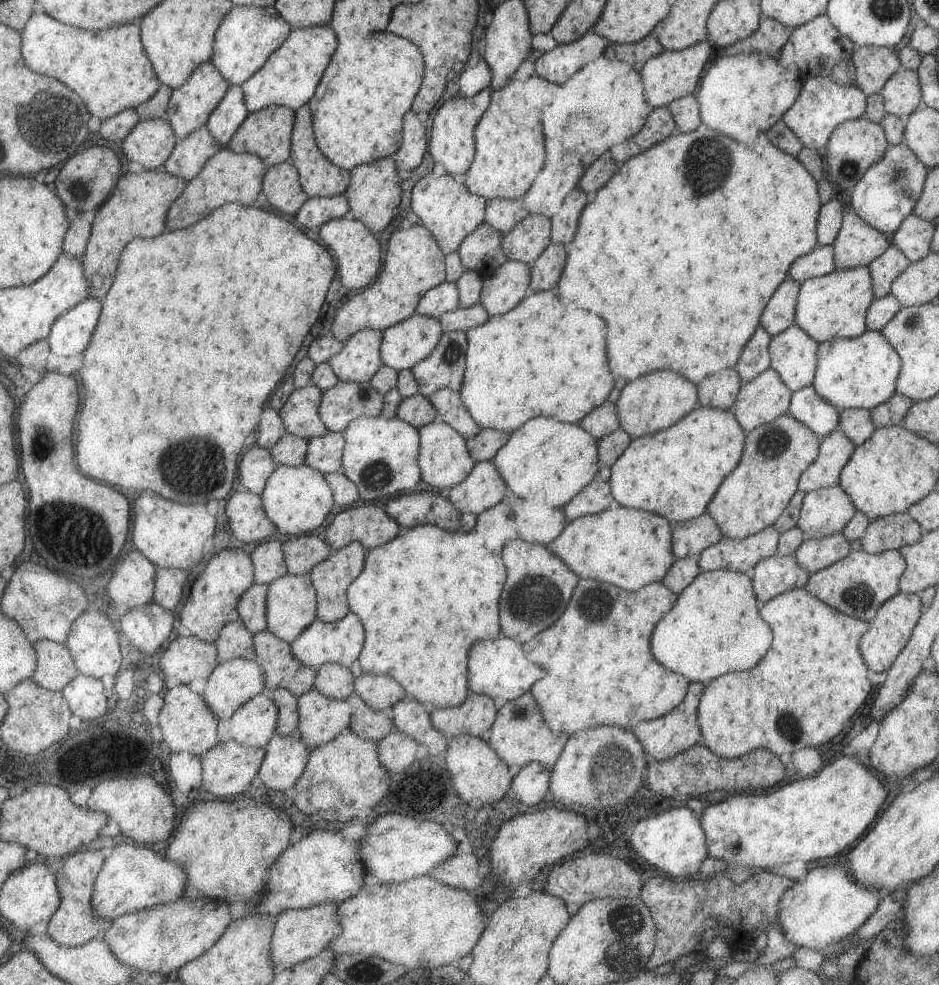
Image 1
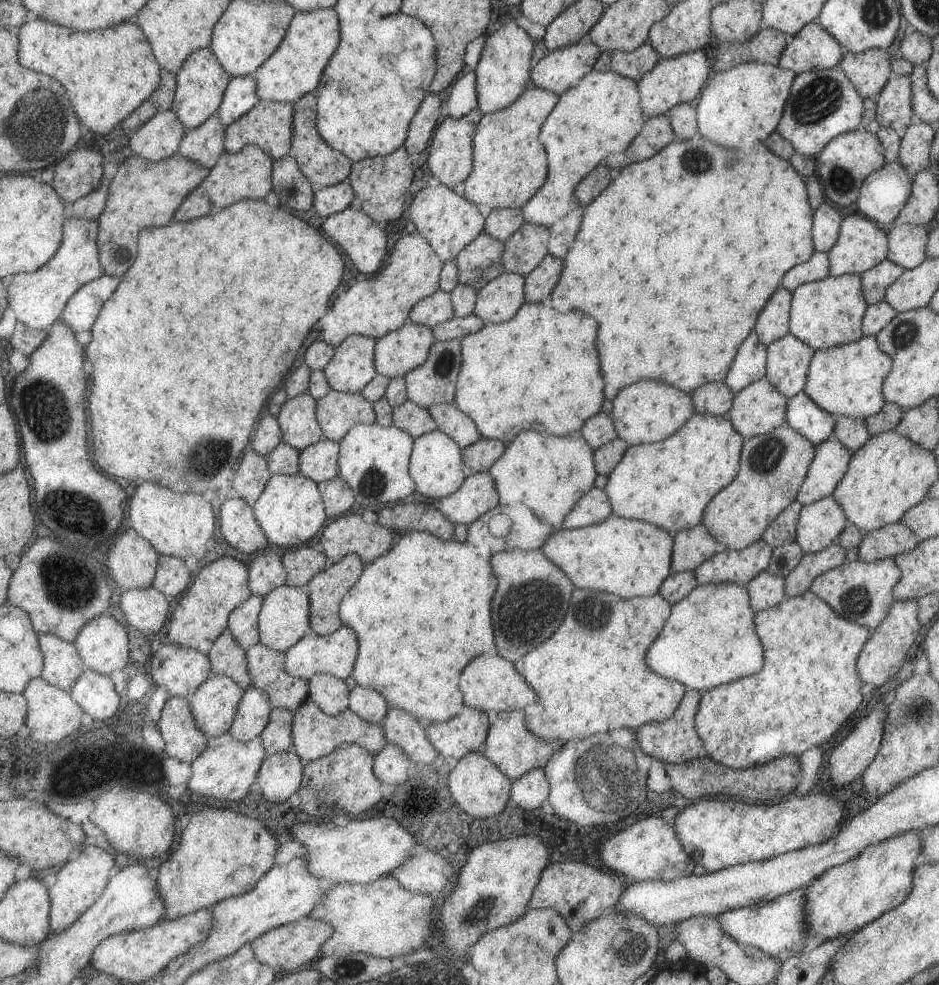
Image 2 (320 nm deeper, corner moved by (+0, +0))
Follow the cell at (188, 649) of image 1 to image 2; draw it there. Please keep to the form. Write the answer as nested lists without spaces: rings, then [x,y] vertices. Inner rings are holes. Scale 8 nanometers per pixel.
[[[167,642],[151,658],[156,688],[167,688],[171,697],[193,698],[213,674],[209,656],[195,648]]]

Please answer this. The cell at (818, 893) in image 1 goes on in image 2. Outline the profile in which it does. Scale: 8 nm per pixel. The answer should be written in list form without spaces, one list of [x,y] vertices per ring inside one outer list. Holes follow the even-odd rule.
[[[799,887],[786,895],[781,895],[763,904],[728,910],[715,916],[723,934],[733,938],[741,946],[751,946],[761,950],[768,957],[777,957],[780,951],[795,951],[804,943],[807,924],[804,916],[804,887]]]

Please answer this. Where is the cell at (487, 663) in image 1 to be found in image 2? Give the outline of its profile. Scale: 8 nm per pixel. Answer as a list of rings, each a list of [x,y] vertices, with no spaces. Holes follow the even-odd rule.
[[[481,653],[481,656],[471,660],[461,672],[458,688],[464,706],[485,713],[489,710],[495,713],[523,710],[527,704],[536,702],[535,692],[527,685],[527,682],[523,681],[514,664],[497,654],[490,656],[487,653]]]

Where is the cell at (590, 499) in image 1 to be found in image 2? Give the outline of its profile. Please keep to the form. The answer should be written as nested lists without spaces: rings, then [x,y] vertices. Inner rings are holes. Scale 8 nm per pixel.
[[[596,487],[587,490],[582,498],[565,514],[561,529],[575,529],[603,522],[612,515],[604,490]]]

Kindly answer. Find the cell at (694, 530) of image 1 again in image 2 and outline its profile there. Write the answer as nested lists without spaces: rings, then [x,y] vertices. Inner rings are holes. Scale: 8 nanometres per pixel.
[[[699,523],[672,536],[671,573],[692,571],[720,549],[709,531]]]

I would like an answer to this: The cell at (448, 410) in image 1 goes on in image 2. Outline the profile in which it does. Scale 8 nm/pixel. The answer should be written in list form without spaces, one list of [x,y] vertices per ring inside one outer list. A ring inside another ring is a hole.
[[[434,404],[427,409],[427,412],[435,421],[437,430],[451,438],[459,449],[474,444],[480,437],[471,418],[453,404]]]

